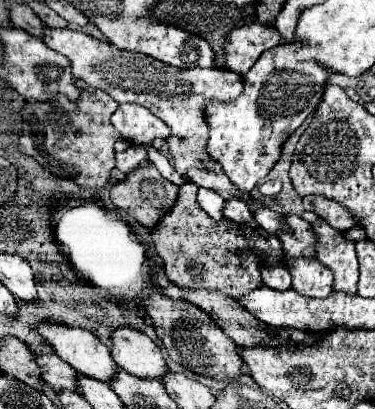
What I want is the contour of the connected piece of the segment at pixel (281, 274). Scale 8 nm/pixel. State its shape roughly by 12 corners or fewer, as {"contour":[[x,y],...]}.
{"contour":[[266,264],[262,282],[268,288],[288,290],[290,272],[282,264]]}

